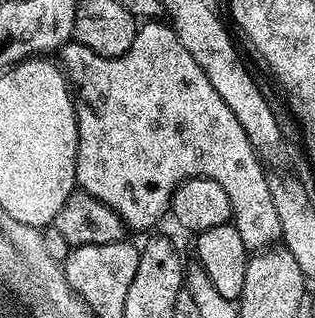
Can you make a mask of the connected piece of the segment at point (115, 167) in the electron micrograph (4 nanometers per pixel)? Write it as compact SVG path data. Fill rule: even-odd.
M161 19L146 20L138 28L128 51L118 57L100 57L98 53L80 43L63 45L59 50L59 64L65 70L77 106L77 185L80 192L99 199L99 203L107 203L107 207L111 207L111 211L115 211L115 215L119 215L126 230L155 228L170 212L173 204L173 192L180 187L182 181L189 181L193 177L206 177L219 183L219 187L223 187L223 191L227 191L227 199L233 208L235 224L239 235L243 235L246 249L260 251L276 246L281 241L279 216L275 211L269 186L270 176L265 175L265 169L261 166L262 158L254 149L251 139L247 139L243 127L239 127L239 119L235 119L235 115L231 115L231 107L227 107L227 103L223 103L223 99L219 99L219 91L215 91L215 87L211 87L211 79L207 79L207 75L203 75L203 67L199 67L199 63L195 63L195 59L191 59L191 55L183 47L183 43L179 43L177 33L172 25Z

